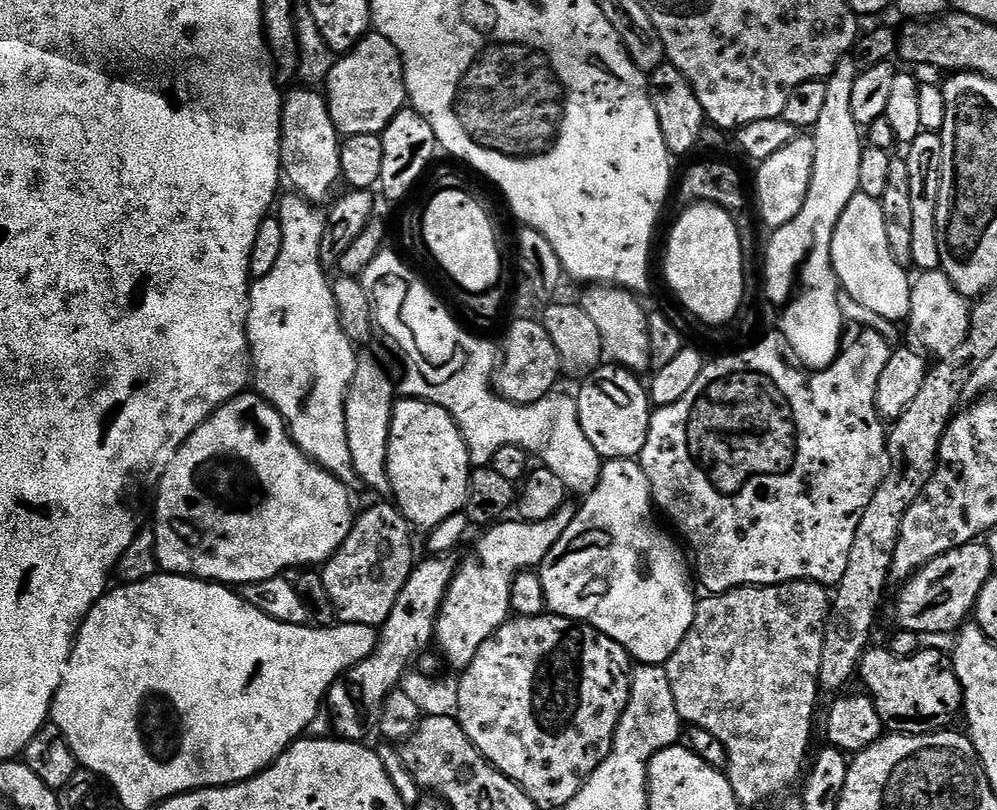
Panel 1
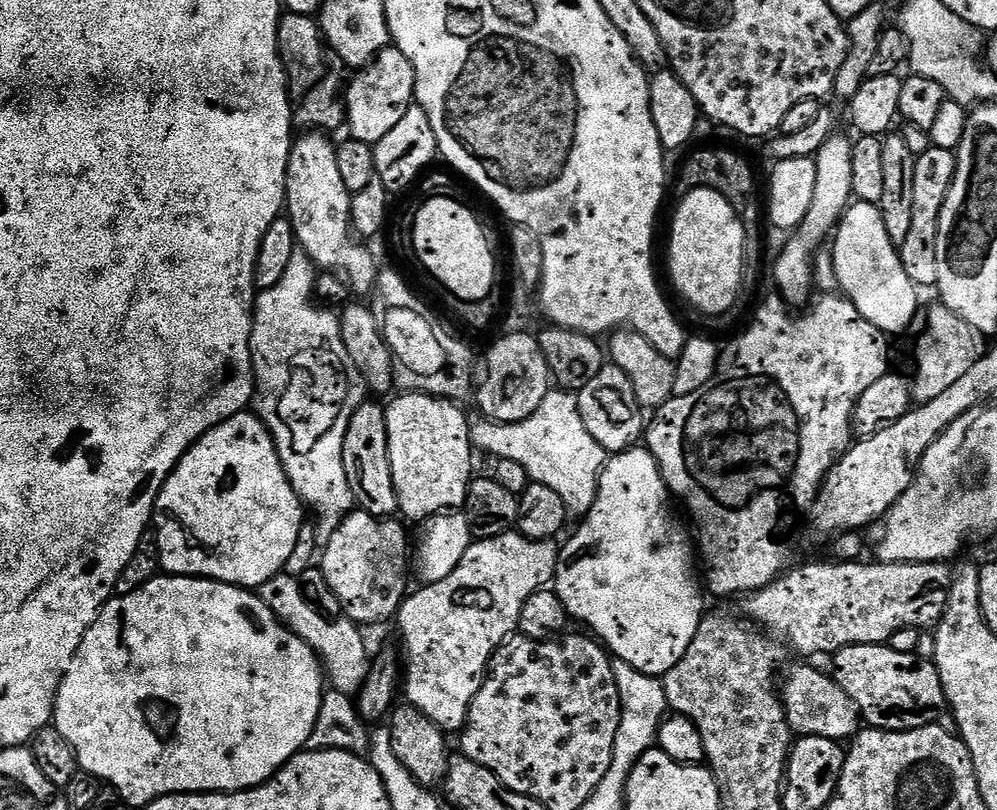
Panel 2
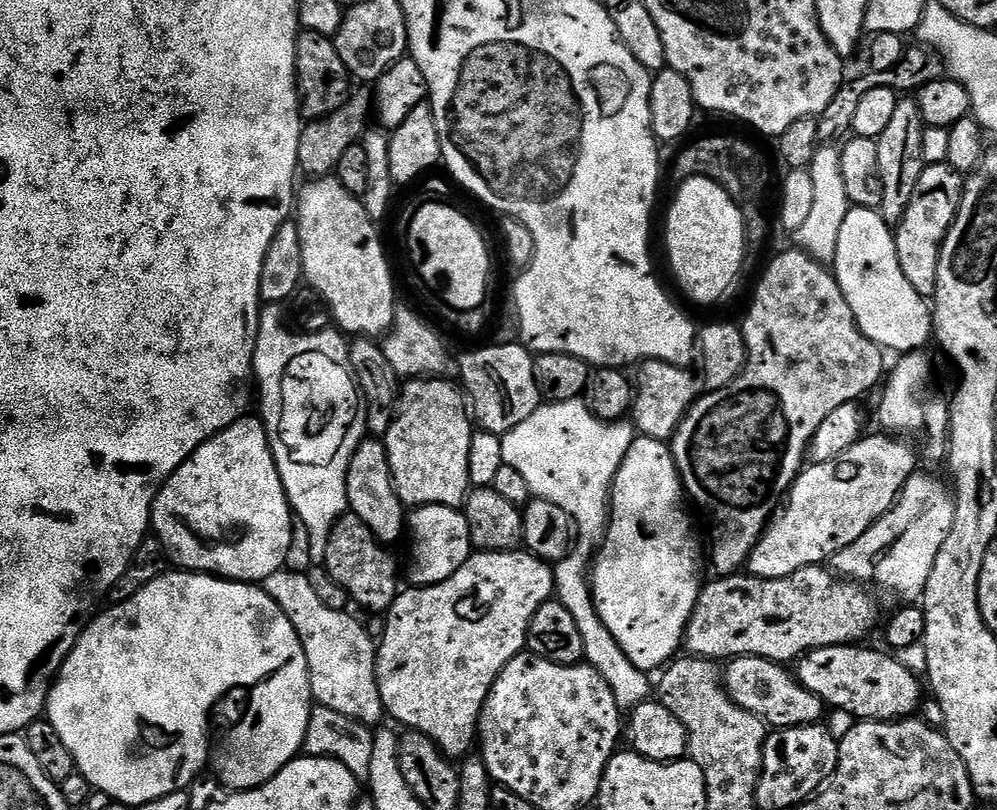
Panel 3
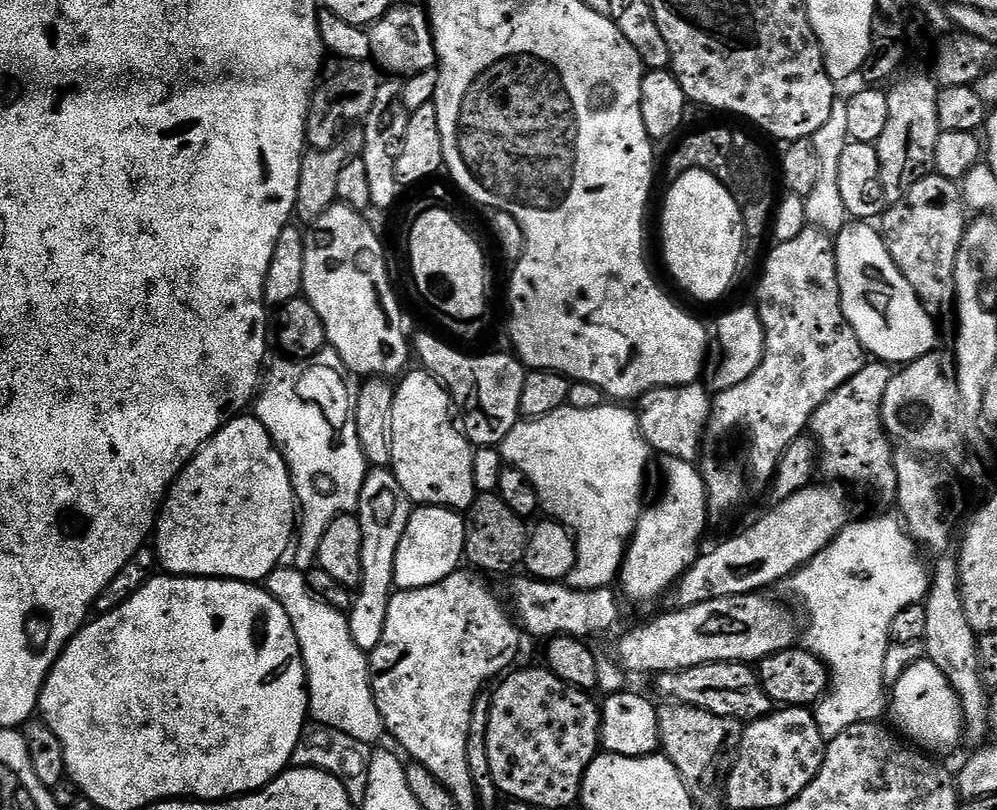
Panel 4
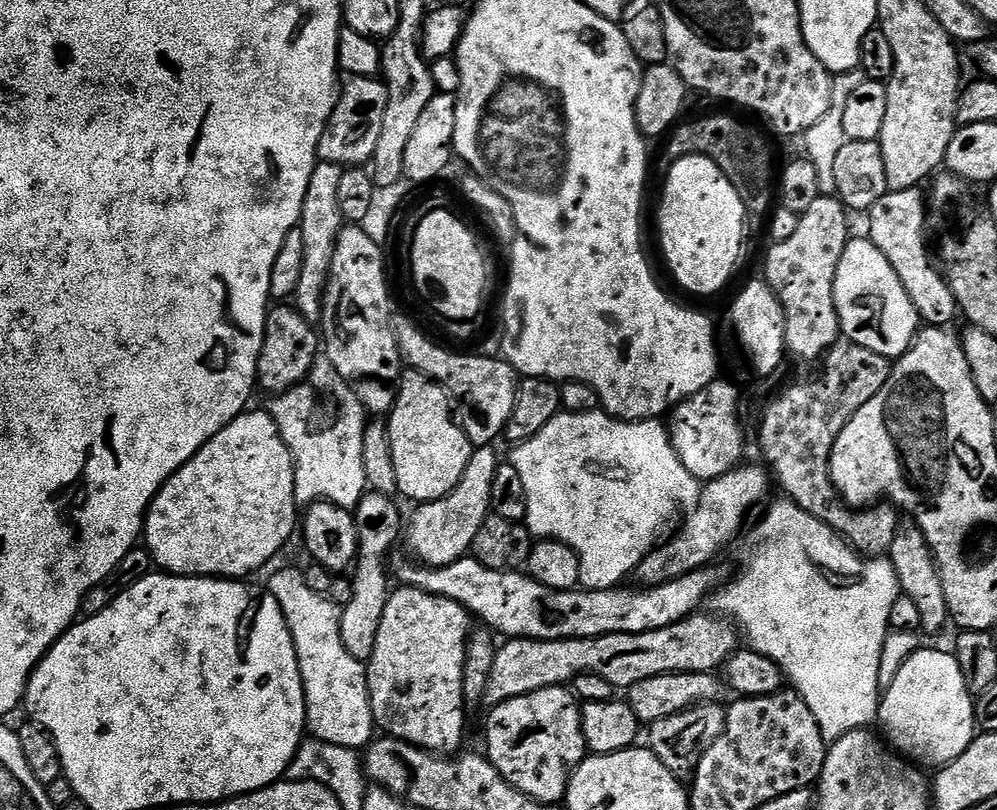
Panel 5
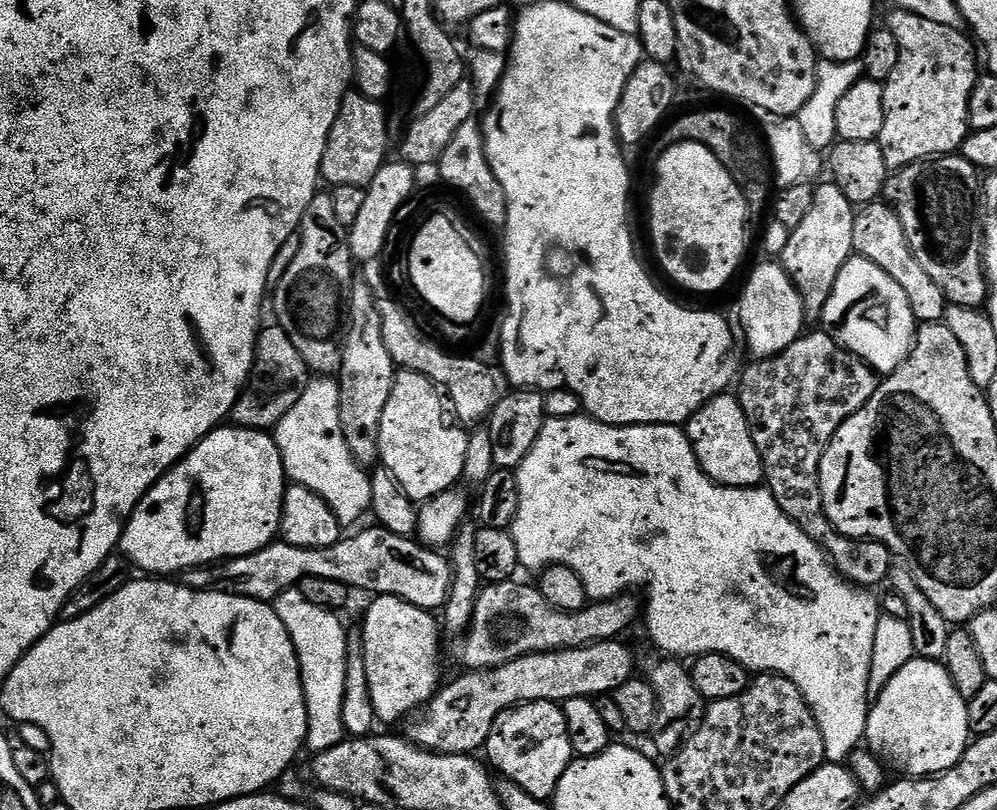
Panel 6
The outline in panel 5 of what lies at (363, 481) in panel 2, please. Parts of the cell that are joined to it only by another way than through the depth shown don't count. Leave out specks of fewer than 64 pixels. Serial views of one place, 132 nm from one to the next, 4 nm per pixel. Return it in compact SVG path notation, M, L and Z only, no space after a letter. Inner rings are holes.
M369 491L360 503L354 509L356 517L356 529L360 535L360 550L358 559L354 565L354 573L351 577L352 597L348 604L343 605L340 613L340 625L342 626L342 646L346 646L346 650L350 650L350 654L354 654L354 658L368 661L374 650L374 638L378 636L378 626L382 618L382 610L386 610L386 602L390 595L390 587L388 588L388 576L384 573L384 568L380 565L380 559L391 550L396 544L396 539L402 536L402 520L400 524L400 512L396 509L397 501L390 496L383 496L381 492Z

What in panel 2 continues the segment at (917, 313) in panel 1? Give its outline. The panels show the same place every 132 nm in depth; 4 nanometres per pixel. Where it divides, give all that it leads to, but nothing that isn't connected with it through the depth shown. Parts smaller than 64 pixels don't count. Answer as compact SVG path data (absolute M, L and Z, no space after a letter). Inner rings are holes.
M933 302L925 314L924 320L912 321L912 341L908 344L908 360L912 363L910 387L913 401L917 405L926 404L943 394L950 385L969 370L974 359L969 329L950 309L939 302Z

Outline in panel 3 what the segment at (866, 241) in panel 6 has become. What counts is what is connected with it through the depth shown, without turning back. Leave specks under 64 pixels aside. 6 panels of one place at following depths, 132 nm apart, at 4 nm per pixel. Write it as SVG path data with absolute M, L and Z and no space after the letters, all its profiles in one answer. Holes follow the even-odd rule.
M947 162L925 166L918 178L918 186L914 186L914 198L910 198L910 206L906 206L906 214L895 225L894 235L902 274L906 274L906 282L910 282L910 286L914 286L922 297L932 298L936 295L940 248L958 214L964 182L965 177Z

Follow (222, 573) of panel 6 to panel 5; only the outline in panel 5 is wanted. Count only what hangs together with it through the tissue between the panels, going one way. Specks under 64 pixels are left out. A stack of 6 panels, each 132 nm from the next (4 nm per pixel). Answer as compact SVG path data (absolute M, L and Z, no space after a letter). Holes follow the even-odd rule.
M471 554L464 556L461 560L450 562L441 568L412 564L397 566L396 576L400 579L399 583L401 585L417 588L423 592L429 592L435 596L450 598L454 602L458 602L462 607L467 608L475 619L477 616L480 619L477 621L481 625L487 626L493 633L499 634L501 632L504 638L527 638L529 640L581 640L582 638L609 636L610 634L642 634L650 630L665 628L693 615L699 609L696 607L704 599L705 603L713 589L721 583L719 570L705 566L696 568L685 576L674 578L670 582L653 588L632 587L632 589L617 586L599 590L556 592L552 588L542 586L523 571L490 570L490 566L482 566L482 562L478 562Z

